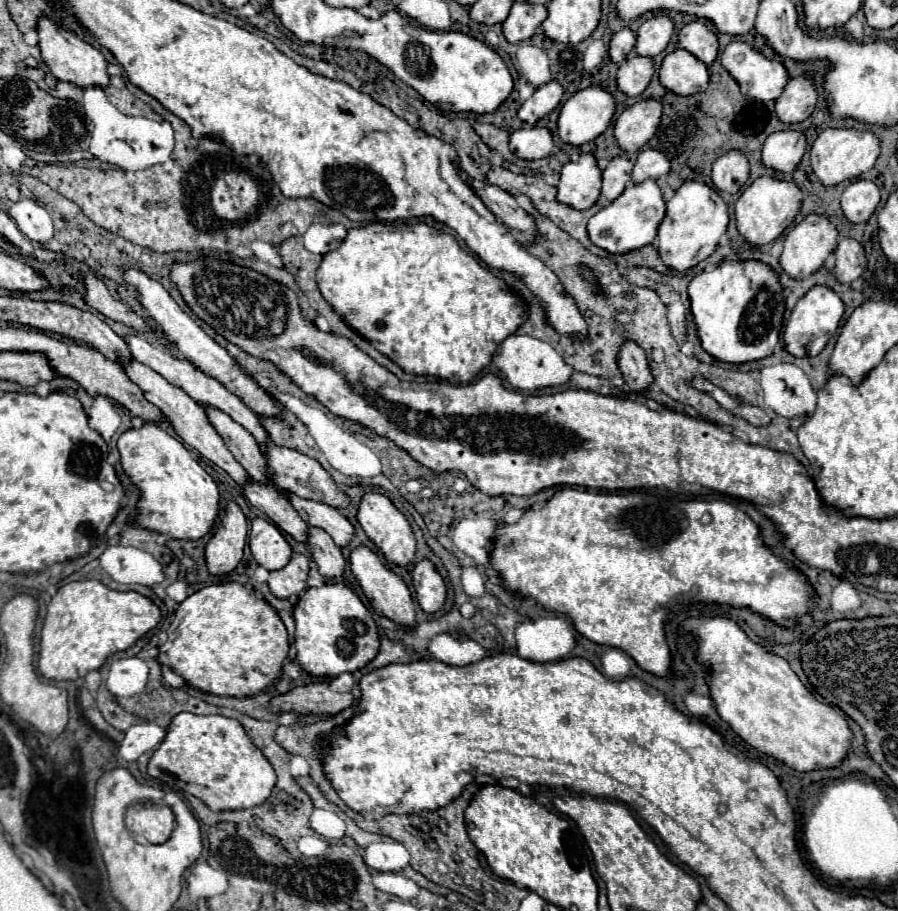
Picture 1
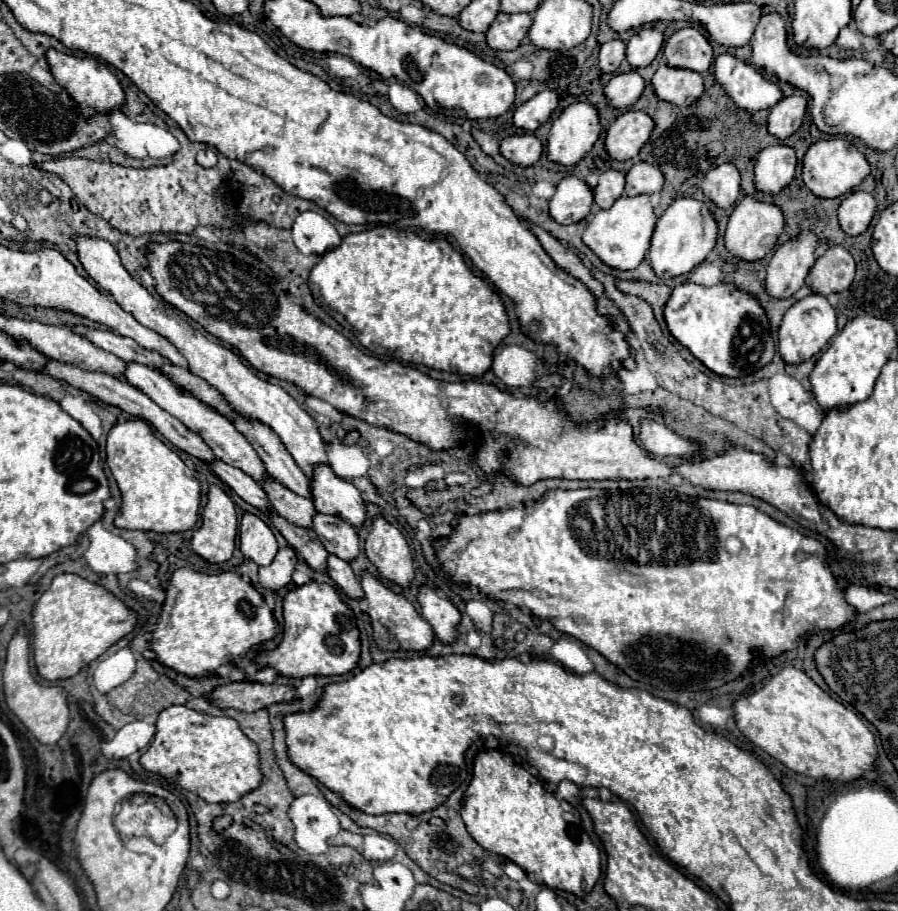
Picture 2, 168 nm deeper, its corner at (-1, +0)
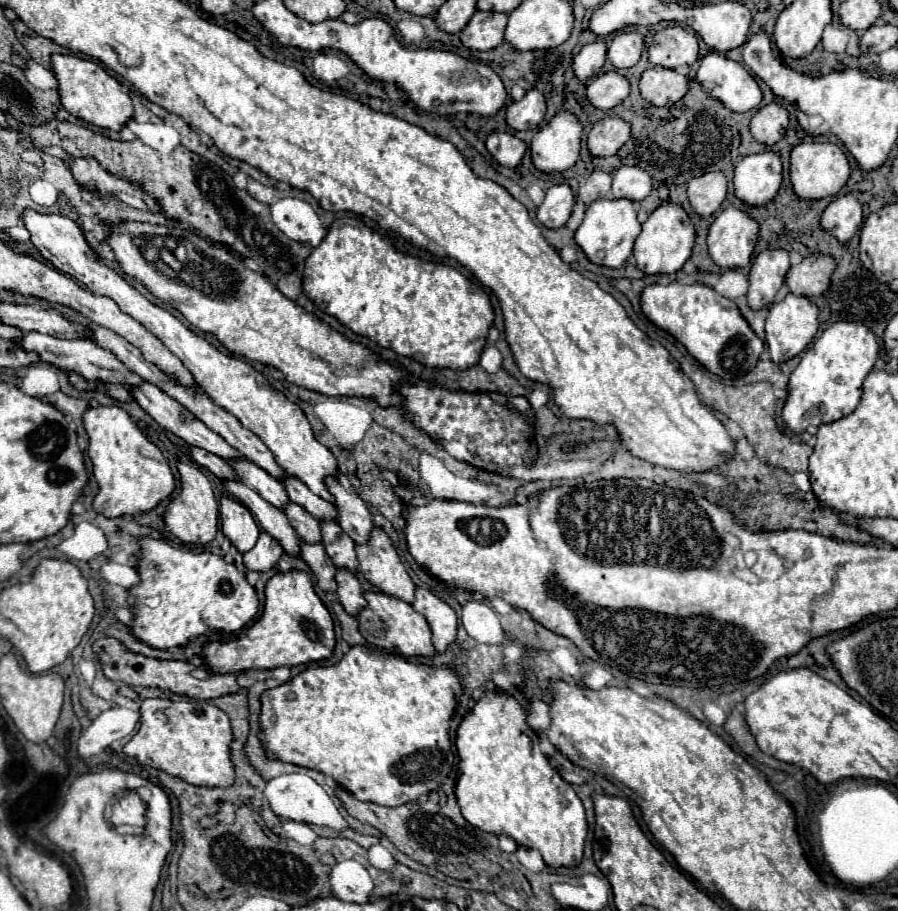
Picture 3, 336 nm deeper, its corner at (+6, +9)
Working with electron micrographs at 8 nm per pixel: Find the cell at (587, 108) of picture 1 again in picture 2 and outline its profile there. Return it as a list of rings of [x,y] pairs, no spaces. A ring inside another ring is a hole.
[[[590,102],[570,104],[550,128],[548,158],[562,166],[578,164],[592,150],[600,132],[600,116]]]

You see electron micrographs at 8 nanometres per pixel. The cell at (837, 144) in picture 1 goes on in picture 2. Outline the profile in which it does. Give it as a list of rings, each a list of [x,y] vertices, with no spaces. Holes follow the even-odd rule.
[[[840,136],[814,142],[802,160],[802,180],[820,198],[838,198],[842,194],[848,194],[868,174],[870,174],[870,164],[866,156],[858,150],[856,144]]]

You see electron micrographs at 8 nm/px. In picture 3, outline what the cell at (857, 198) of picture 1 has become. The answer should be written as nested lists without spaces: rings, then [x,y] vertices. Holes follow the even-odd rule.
[[[839,195],[821,215],[821,227],[837,241],[847,243],[863,223],[863,211],[853,195]]]

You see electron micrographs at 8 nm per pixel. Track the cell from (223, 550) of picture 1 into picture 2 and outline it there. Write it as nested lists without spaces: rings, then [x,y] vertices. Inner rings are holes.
[[[210,486],[202,526],[192,536],[192,550],[210,564],[228,562],[236,548],[236,534],[238,516],[234,502],[222,488]]]

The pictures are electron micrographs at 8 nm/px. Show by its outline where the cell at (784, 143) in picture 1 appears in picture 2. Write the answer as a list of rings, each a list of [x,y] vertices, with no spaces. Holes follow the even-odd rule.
[[[774,144],[766,146],[756,160],[756,188],[768,194],[780,192],[784,186],[788,186],[796,172],[796,152],[794,148],[786,144]]]

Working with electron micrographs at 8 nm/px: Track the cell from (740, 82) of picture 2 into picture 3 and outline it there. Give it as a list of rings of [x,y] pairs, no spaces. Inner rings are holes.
[[[715,51],[701,59],[697,81],[705,93],[735,113],[751,111],[759,107],[763,99],[761,89],[747,67]]]

